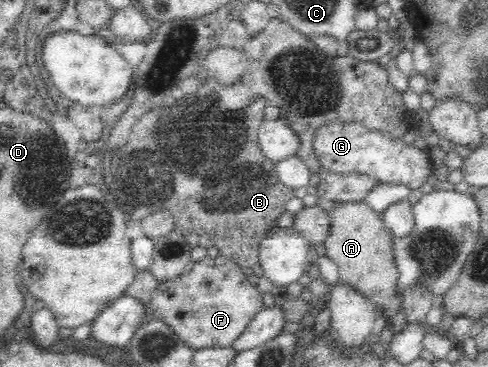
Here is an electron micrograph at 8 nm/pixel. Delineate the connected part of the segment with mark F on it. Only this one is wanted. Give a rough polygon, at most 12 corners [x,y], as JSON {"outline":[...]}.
{"outline":[[227,255],[159,282],[150,316],[190,349],[230,347],[264,306]]}

